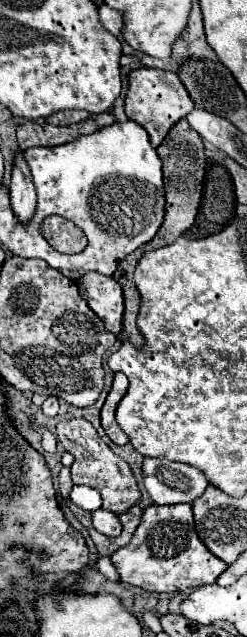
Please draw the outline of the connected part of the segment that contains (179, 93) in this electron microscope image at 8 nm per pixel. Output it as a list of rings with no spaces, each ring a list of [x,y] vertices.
[[[141,67],[137,71],[131,71],[129,75],[129,91],[125,95],[125,113],[129,119],[137,121],[151,139],[151,145],[157,147],[169,133],[169,129],[185,119],[189,111],[193,111],[193,101],[187,95],[183,83],[175,73],[153,69],[153,67]]]

